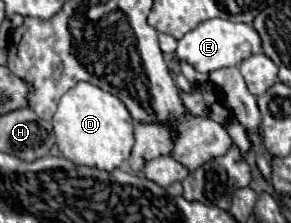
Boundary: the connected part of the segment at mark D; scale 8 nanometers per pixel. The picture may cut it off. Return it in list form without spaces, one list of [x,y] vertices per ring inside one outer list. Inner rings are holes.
[[[78,83],[60,99],[52,123],[58,149],[76,165],[114,171],[130,157],[134,147],[134,119],[126,105],[116,95],[90,83]]]

